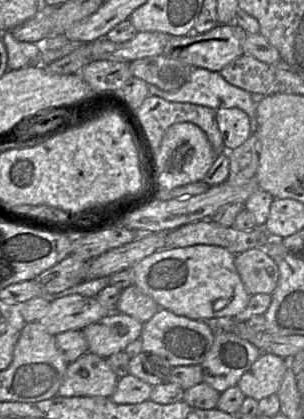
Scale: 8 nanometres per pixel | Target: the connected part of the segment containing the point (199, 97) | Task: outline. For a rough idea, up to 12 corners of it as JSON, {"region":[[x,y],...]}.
{"region":[[193,68],[175,91],[149,95],[217,110],[240,108],[257,129],[255,95],[220,72]]}

